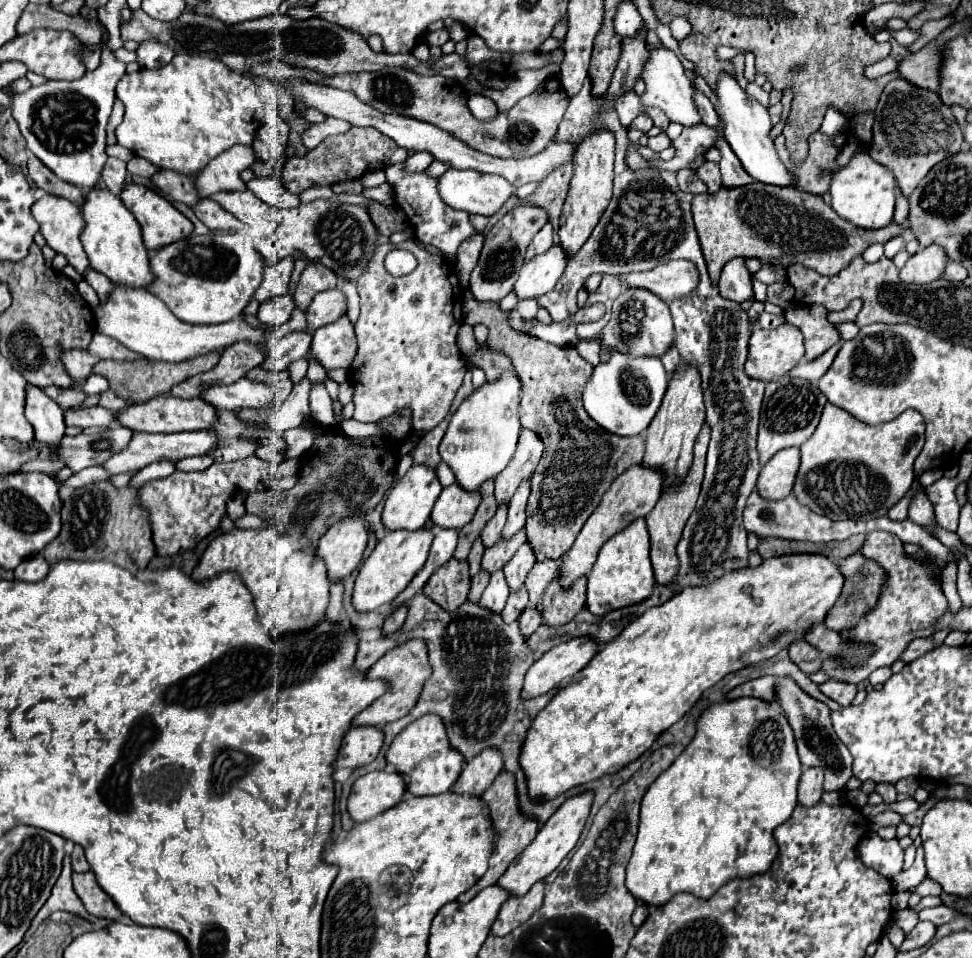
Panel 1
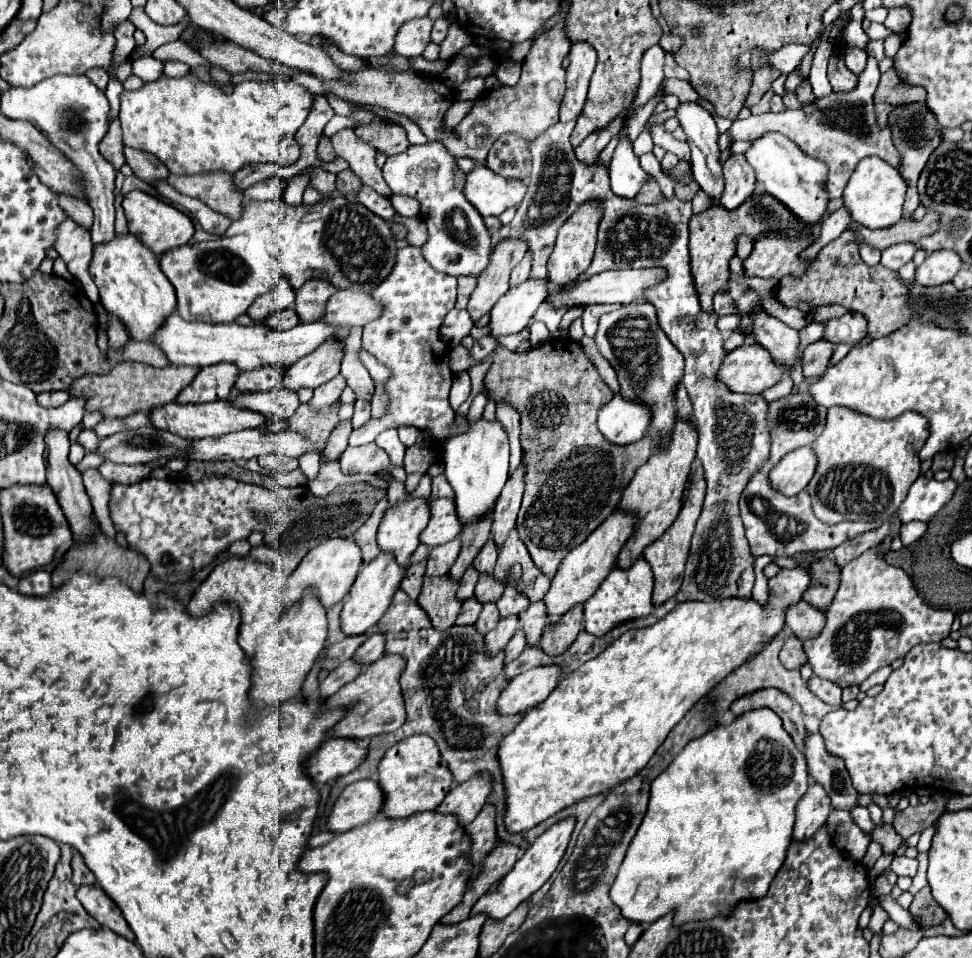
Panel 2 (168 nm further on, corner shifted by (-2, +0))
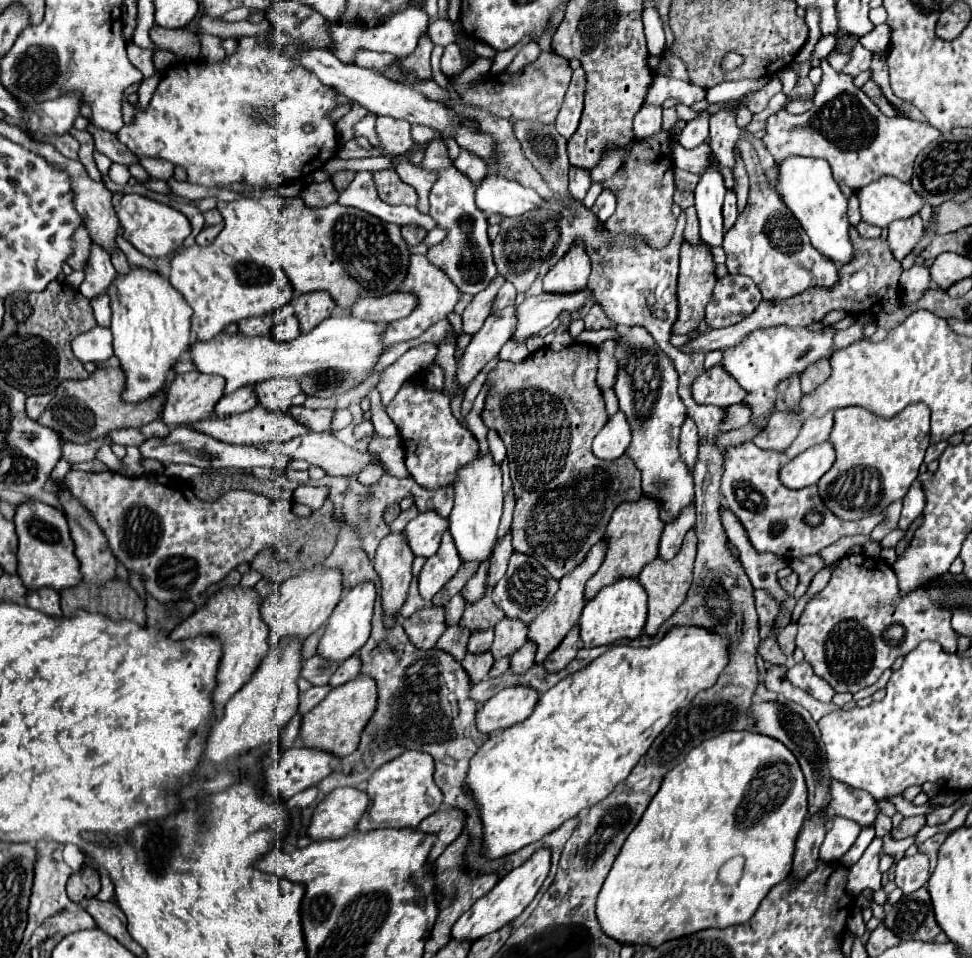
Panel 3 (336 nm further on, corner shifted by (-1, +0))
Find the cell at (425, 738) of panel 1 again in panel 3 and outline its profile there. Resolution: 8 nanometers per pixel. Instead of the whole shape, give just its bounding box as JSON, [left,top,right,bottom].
[357,752,443,832]

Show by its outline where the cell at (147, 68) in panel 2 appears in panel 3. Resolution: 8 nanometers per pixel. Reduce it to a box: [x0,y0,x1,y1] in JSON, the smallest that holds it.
[139,72,161,108]

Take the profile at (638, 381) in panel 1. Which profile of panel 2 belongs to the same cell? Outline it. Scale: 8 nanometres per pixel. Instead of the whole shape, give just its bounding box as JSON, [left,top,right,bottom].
[598,394,648,446]

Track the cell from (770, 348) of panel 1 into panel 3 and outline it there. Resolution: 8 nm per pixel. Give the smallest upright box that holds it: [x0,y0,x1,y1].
[693,364,747,408]

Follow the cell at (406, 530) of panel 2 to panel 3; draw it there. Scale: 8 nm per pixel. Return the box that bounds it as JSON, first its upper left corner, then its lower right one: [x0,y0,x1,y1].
[373,532,413,626]

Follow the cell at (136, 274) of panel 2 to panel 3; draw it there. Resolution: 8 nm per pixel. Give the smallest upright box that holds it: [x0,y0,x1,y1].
[107,266,191,402]

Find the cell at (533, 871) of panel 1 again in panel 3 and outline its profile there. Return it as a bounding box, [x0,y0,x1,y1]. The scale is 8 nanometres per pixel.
[451,848,551,940]

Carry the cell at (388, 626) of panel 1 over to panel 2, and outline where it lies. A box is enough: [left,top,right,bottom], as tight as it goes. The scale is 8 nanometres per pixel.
[352,634,384,664]

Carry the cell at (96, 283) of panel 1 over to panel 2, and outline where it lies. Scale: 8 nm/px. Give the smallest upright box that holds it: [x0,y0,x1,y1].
[108,316,128,350]

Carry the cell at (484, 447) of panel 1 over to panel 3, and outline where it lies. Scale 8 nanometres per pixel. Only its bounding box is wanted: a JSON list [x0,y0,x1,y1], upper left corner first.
[449,452,503,560]

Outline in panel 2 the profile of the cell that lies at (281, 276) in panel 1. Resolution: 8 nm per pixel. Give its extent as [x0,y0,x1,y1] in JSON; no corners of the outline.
[246,278,294,324]

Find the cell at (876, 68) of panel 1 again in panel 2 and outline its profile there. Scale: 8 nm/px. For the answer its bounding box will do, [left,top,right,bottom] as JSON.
[846,48,866,74]

